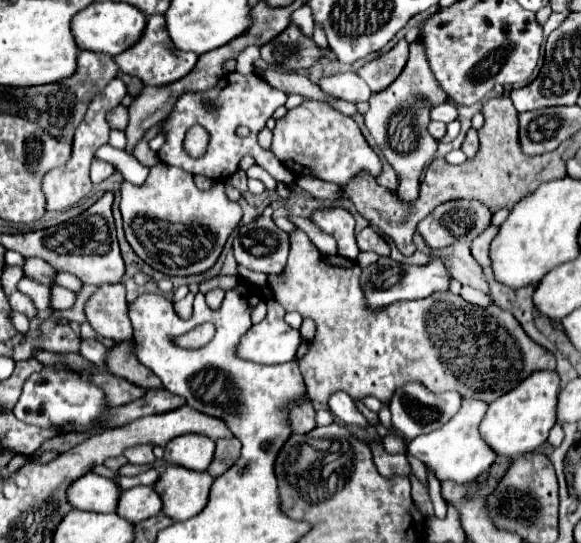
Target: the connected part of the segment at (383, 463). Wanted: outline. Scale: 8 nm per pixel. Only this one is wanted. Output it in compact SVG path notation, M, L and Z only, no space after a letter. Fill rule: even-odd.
M382 438L378 440L370 440L370 450L372 450L372 456L374 456L374 464L378 468L378 472L382 476L396 476L396 474L402 474L402 476L408 476L410 474L410 464L406 460L404 454L388 454L384 448L382 448Z

